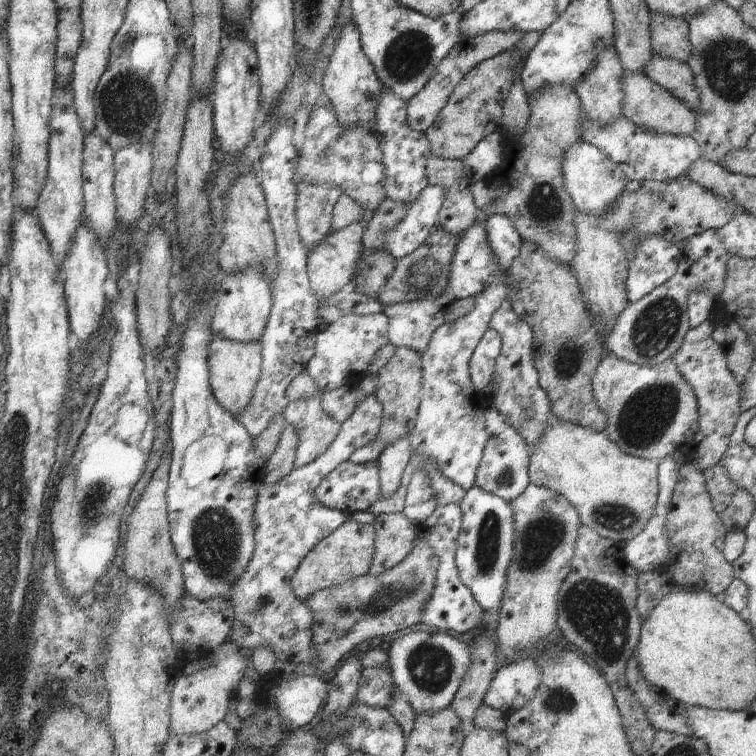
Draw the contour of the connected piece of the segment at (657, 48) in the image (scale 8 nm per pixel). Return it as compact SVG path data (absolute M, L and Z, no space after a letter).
M651 12L648 17L653 54L685 63L691 50L686 20Z

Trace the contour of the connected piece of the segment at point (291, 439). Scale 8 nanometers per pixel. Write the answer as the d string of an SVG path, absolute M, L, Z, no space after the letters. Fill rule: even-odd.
M286 424L279 441L278 449L266 465L265 484L274 485L283 481L296 469L295 461L299 446L299 429L292 424Z

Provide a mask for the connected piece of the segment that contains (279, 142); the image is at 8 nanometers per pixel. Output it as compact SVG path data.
M277 124L273 134L266 142L265 154L262 153L260 171L257 172L265 191L270 209L270 219L278 239L280 267L278 277L274 280L273 306L266 333L262 338L262 377L255 389L252 402L248 407L235 415L253 437L260 437L268 429L276 414L282 413L289 406L287 396L289 385L314 357L318 326L323 320L328 324L347 315L370 315L384 310L382 302L376 297L358 291L353 284L332 294L320 305L316 290L311 286L308 264L310 254L299 232L296 217L297 152L293 148L293 126Z

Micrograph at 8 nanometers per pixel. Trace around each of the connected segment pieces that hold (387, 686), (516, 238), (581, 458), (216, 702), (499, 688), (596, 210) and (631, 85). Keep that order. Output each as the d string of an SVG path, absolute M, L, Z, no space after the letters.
M365 667L358 686L357 703L388 708L392 703L396 683L387 667Z
M504 214L491 215L486 220L488 240L497 255L500 269L507 274L515 257L521 250L521 236Z
M555 421L542 434L542 441L530 450L527 460L529 482L550 488L563 497L576 510L580 524L600 536L604 544L617 545L630 541L645 528L655 508L658 495L657 462L623 453L602 431L595 432L567 421Z
M225 642L217 648L209 667L194 675L178 675L170 706L173 734L204 733L214 729L227 716L231 698L249 666L249 655L244 655L235 644Z
M532 655L505 664L495 675L485 703L499 709L505 717L523 708L533 698L541 679L540 668Z
M581 140L574 142L564 152L562 179L576 210L590 217L605 215L629 182L620 166L617 166L602 150Z
M622 71L620 85L623 91L622 116L644 130L657 134L691 137L695 134L694 112L679 99L669 94L645 74Z

